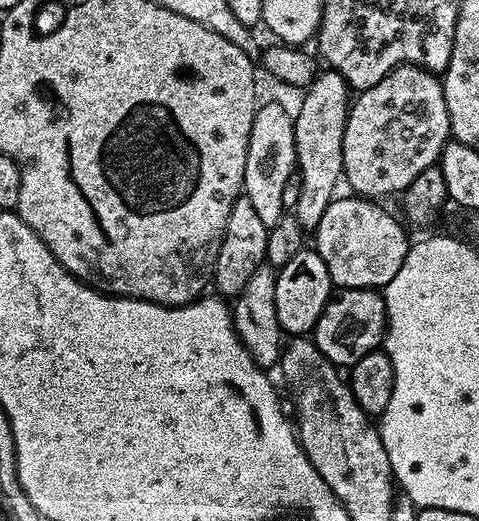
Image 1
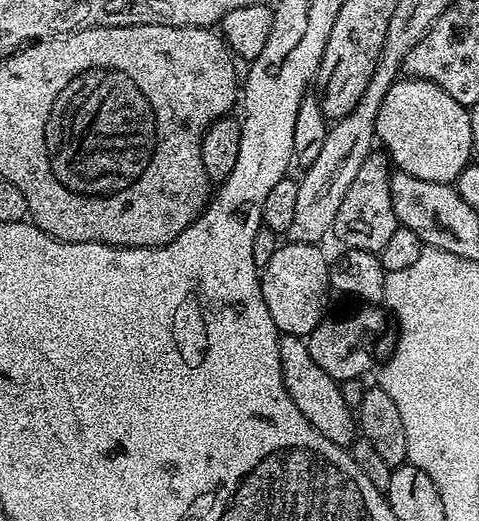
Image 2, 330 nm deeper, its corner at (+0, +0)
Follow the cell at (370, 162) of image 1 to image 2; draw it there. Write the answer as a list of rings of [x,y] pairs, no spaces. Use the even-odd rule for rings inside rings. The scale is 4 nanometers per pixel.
[[[374,150],[366,158],[366,162],[362,162],[354,182],[350,182],[350,190],[346,190],[346,198],[342,198],[342,206],[338,206],[338,214],[334,218],[331,235],[337,236],[344,243],[345,249],[379,254],[382,246],[390,242],[390,234],[394,234],[398,226],[390,198],[391,181],[392,172],[387,155],[383,151]]]

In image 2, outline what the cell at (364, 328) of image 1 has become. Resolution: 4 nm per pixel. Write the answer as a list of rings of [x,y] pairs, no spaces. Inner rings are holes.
[[[364,304],[356,306],[353,312],[344,312],[341,316],[325,315],[311,334],[306,338],[310,358],[330,374],[337,382],[346,379],[361,379],[366,377],[372,368],[372,359],[376,356],[376,343],[384,332],[384,316],[386,312],[383,307],[375,304]]]

